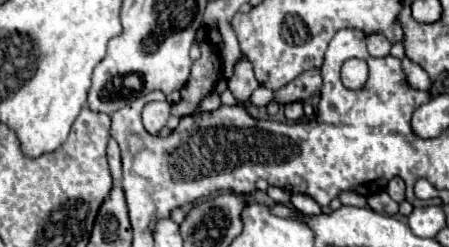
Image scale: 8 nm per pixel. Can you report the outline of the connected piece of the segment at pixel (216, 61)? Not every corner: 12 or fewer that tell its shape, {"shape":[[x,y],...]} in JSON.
{"shape":[[206,40],[190,80],[172,106],[178,118],[194,114],[222,74],[220,58]]}

